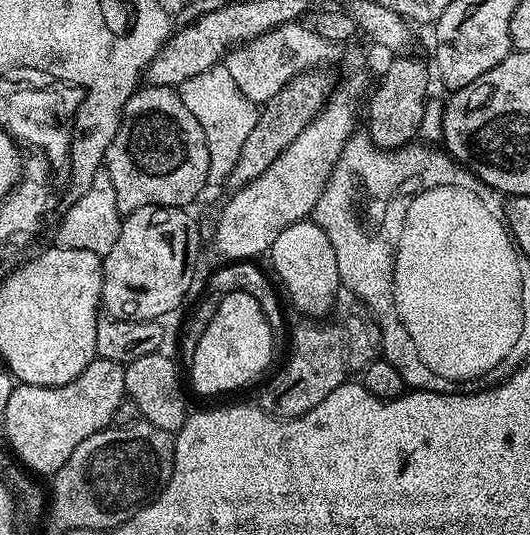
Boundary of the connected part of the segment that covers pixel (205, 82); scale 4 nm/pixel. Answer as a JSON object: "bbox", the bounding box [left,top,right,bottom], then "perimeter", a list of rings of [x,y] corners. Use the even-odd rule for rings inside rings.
{"bbox":[178,66,258,169],"perimeter":[[[227,66],[211,67],[206,73],[198,73],[198,77],[190,77],[190,81],[182,81],[178,88],[182,97],[182,105],[198,117],[202,125],[202,133],[206,133],[206,145],[210,149],[210,165],[213,169],[227,169],[238,161],[238,149],[246,141],[248,131],[254,129],[258,114],[257,104],[251,103],[234,85],[234,77],[230,77]]]}

